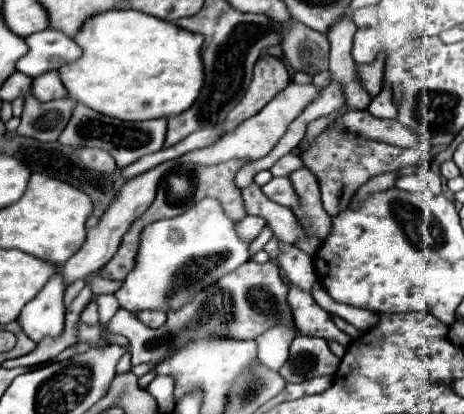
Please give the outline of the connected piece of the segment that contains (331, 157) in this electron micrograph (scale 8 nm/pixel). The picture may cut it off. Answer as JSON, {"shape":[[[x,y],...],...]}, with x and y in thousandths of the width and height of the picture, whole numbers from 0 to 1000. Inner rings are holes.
{"shape":[[[696,319],[688,324],[666,362],[653,367],[653,396],[679,420],[688,435],[692,459],[692,488],[709,522],[731,517],[739,502],[748,502],[761,469],[782,449],[795,430],[817,425],[825,415],[856,415],[869,401],[899,396],[907,386],[903,357],[860,357],[843,348],[821,348],[804,338],[787,338],[748,319]]]}

